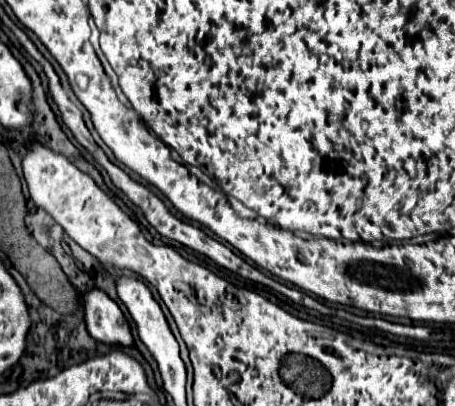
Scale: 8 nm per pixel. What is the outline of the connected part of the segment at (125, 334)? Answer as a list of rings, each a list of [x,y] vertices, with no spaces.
[[[91,290],[85,294],[85,322],[87,332],[103,344],[109,346],[133,346],[131,328],[117,306],[103,290]]]

